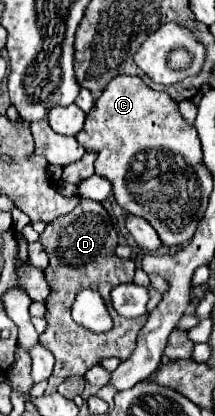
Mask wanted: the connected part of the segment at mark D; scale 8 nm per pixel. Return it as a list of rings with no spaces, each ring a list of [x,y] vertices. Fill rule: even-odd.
[[[84,198],[70,214],[50,222],[46,230],[40,234],[40,242],[46,254],[50,256],[50,264],[44,270],[44,274],[52,286],[50,298],[46,300],[48,328],[40,336],[40,344],[46,350],[50,350],[56,358],[54,376],[60,376],[60,378],[84,376],[98,360],[110,358],[110,356],[116,356],[118,360],[128,360],[132,350],[136,348],[136,336],[144,326],[148,314],[144,314],[142,318],[128,320],[118,316],[116,310],[112,308],[110,290],[120,282],[132,282],[136,264],[132,260],[122,260],[114,254],[114,248],[118,246],[118,234],[110,222],[108,212],[98,202]],[[84,288],[92,288],[100,292],[114,321],[112,330],[96,334],[72,320],[70,310],[72,310],[76,292]]]

